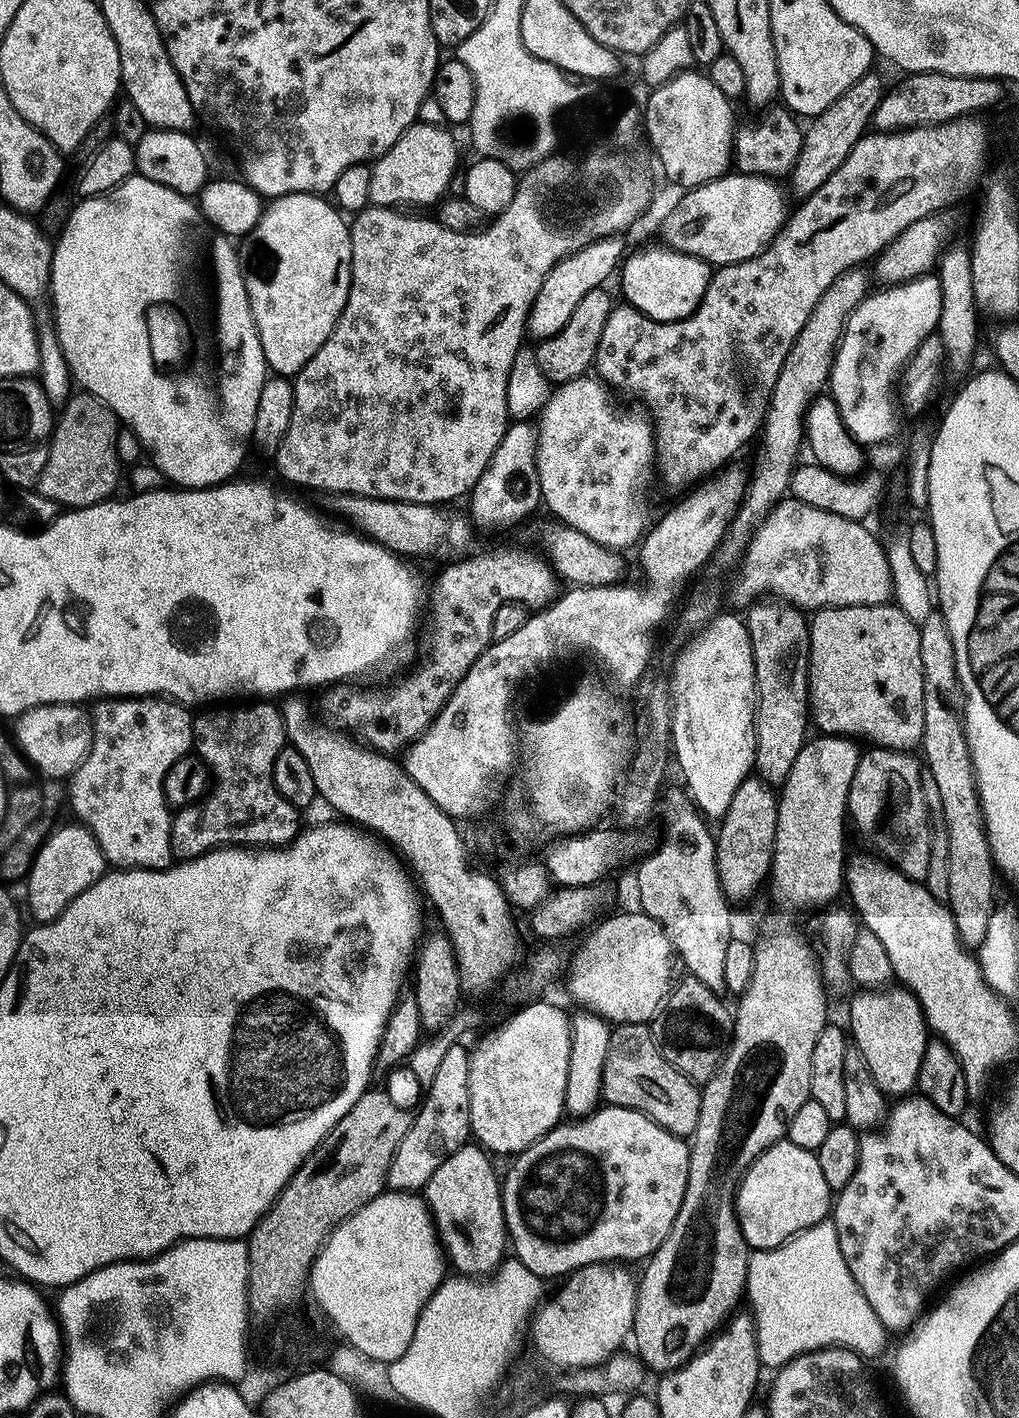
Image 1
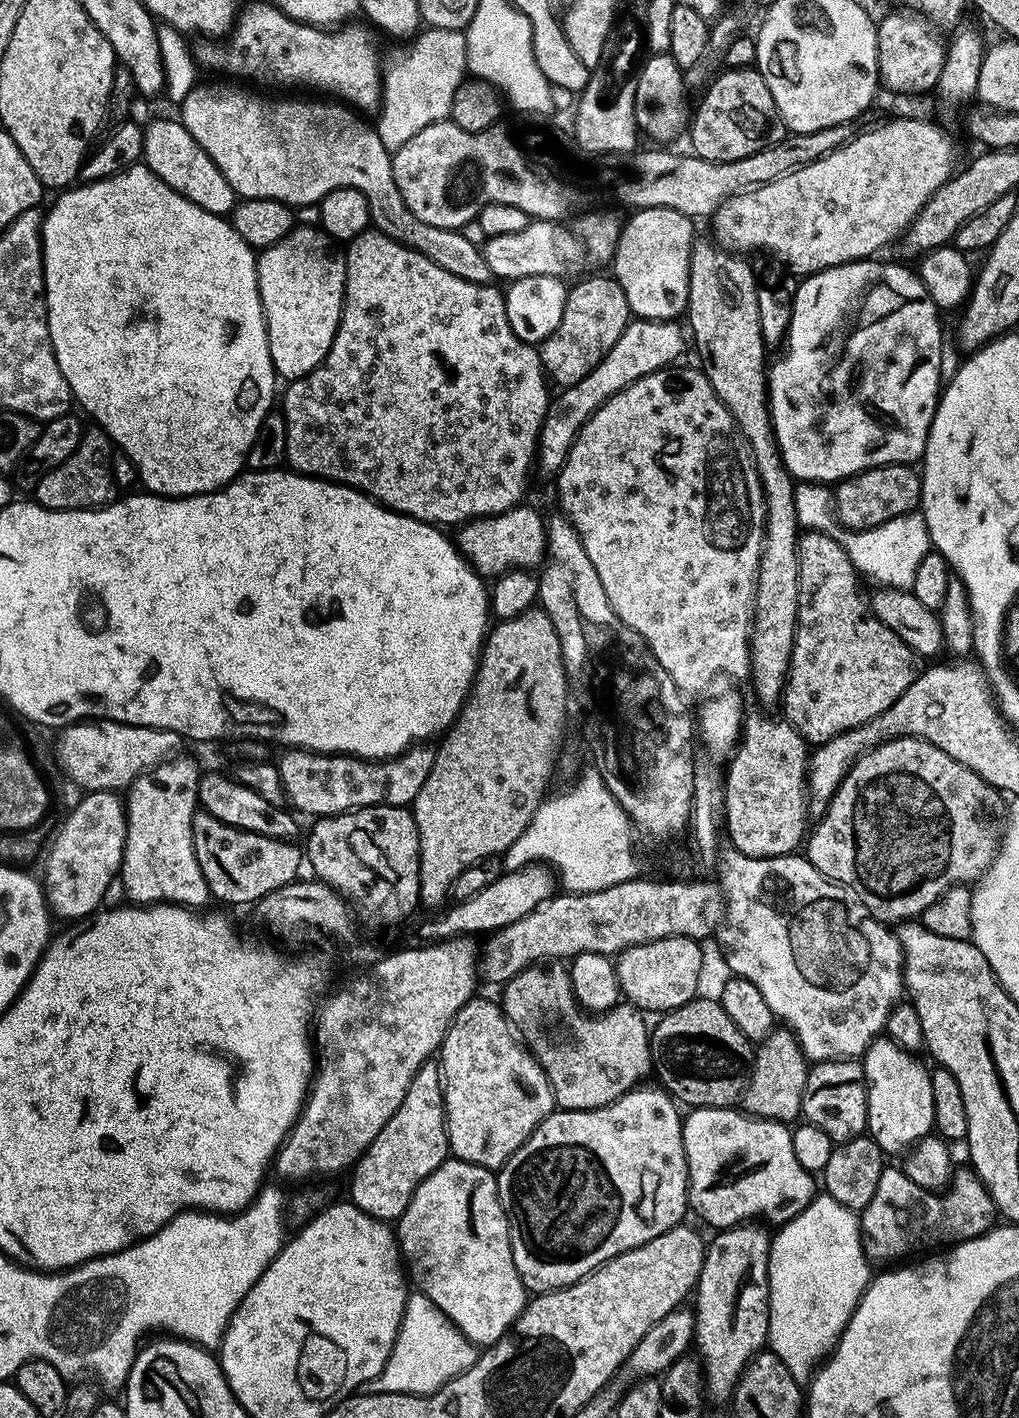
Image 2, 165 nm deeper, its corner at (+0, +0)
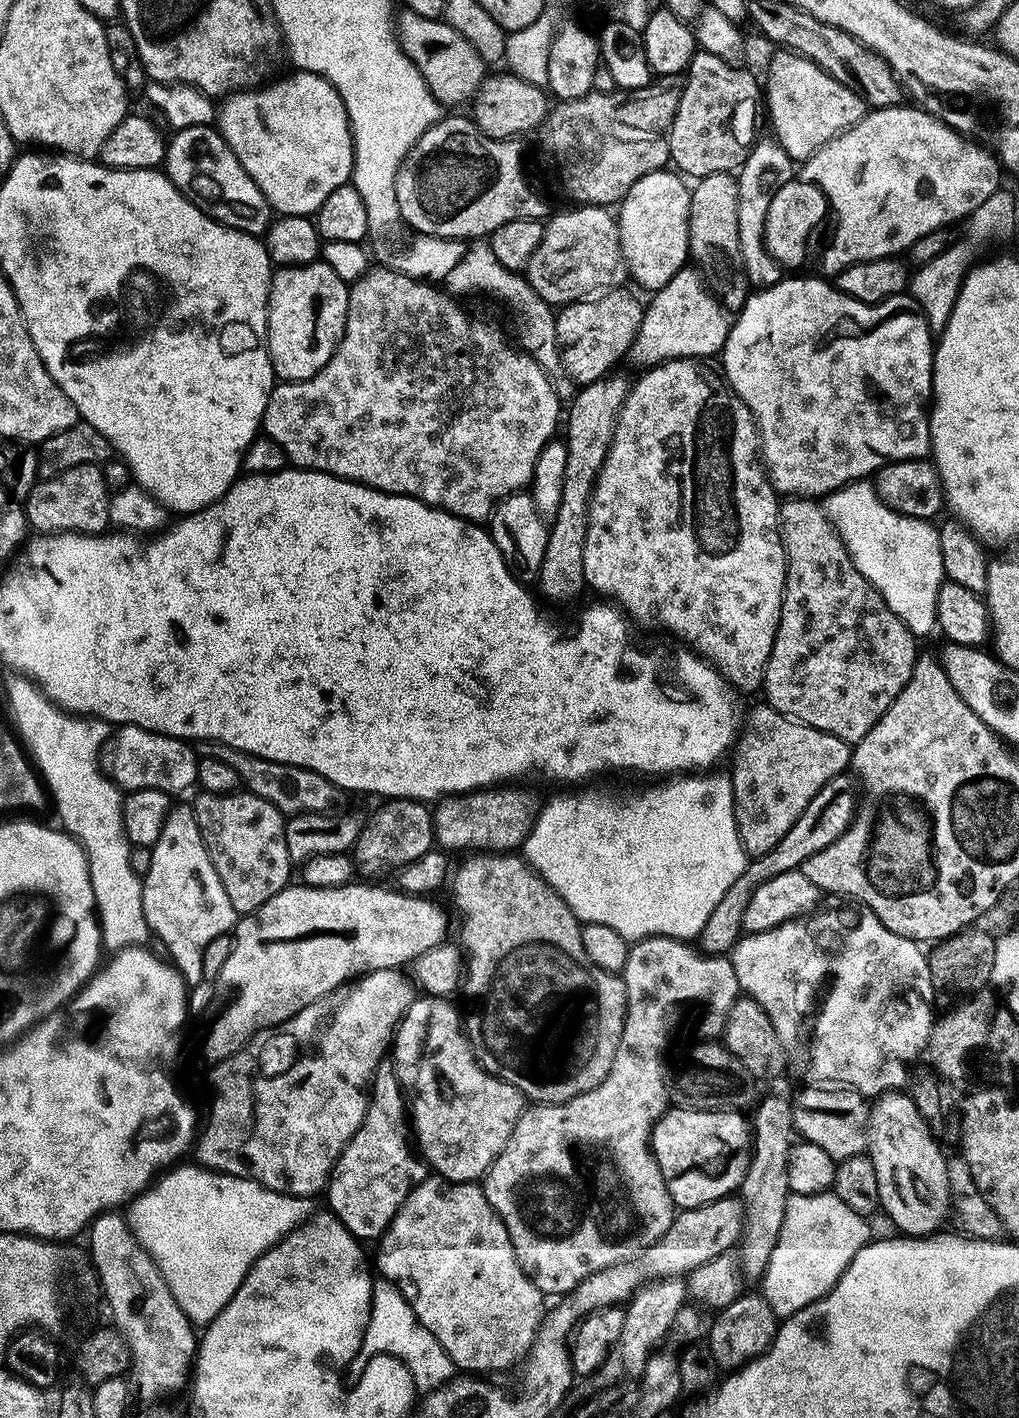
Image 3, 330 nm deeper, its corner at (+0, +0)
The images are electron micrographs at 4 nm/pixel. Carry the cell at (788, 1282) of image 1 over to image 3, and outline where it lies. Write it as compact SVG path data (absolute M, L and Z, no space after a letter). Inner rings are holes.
M829 1190L810 1196L789 1195L786 1218L762 1277L762 1295L780 1318L787 1318L822 1299L842 1278L846 1266L867 1244L869 1221L854 1214Z

